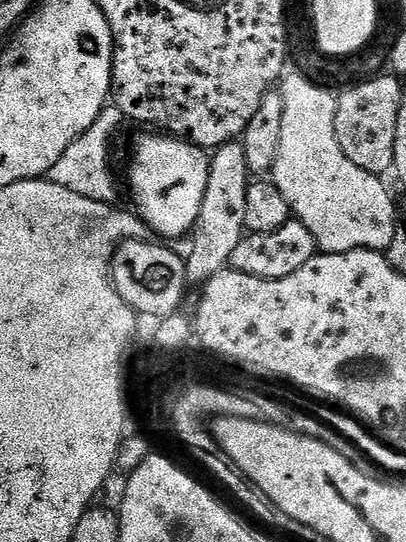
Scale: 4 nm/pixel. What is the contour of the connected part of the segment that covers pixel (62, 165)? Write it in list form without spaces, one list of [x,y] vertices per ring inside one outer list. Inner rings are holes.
[[[114,105],[104,108],[104,112],[54,161],[54,165],[48,171],[46,178],[52,183],[65,186],[74,193],[82,193],[82,197],[90,197],[90,201],[102,201],[103,203],[116,203],[116,171],[112,168],[112,142],[120,131],[122,116],[120,110]]]

